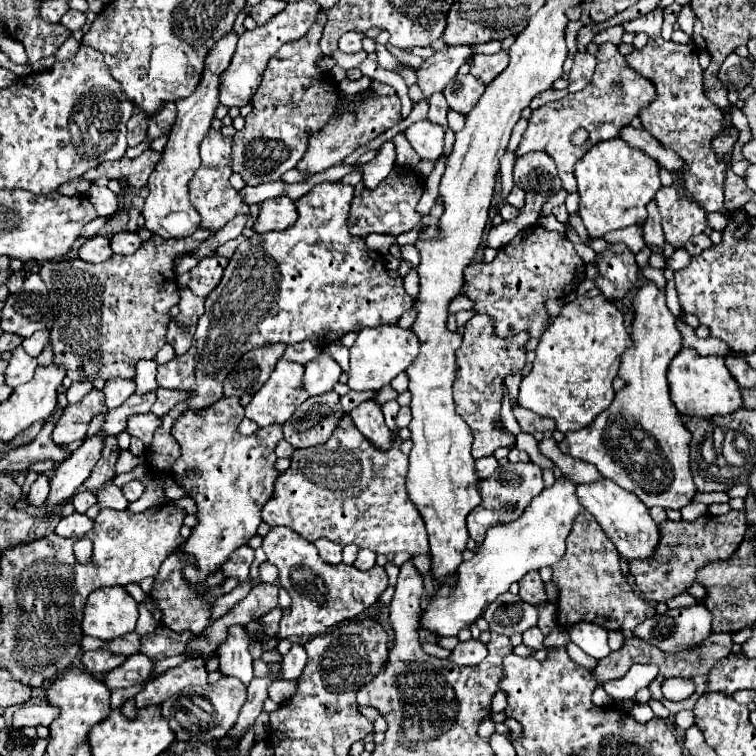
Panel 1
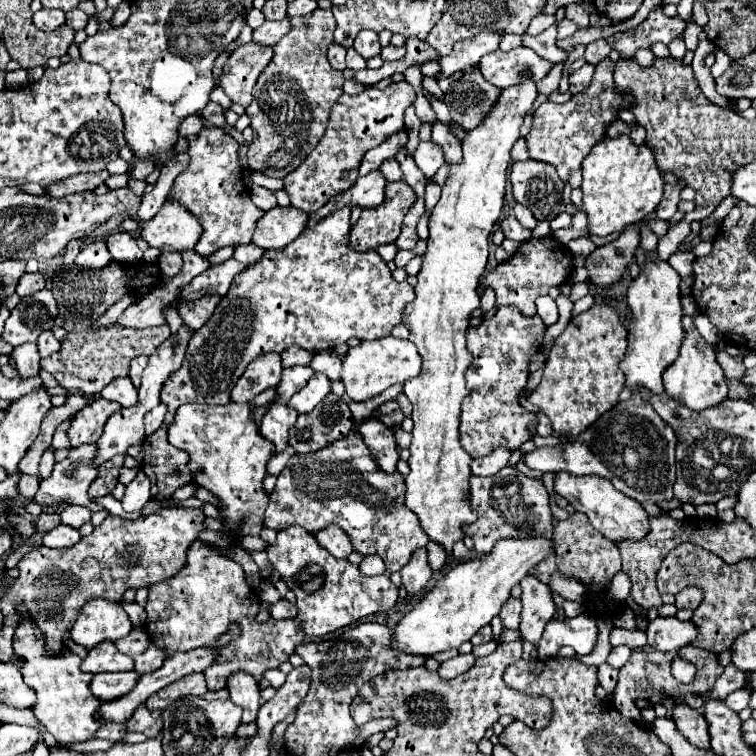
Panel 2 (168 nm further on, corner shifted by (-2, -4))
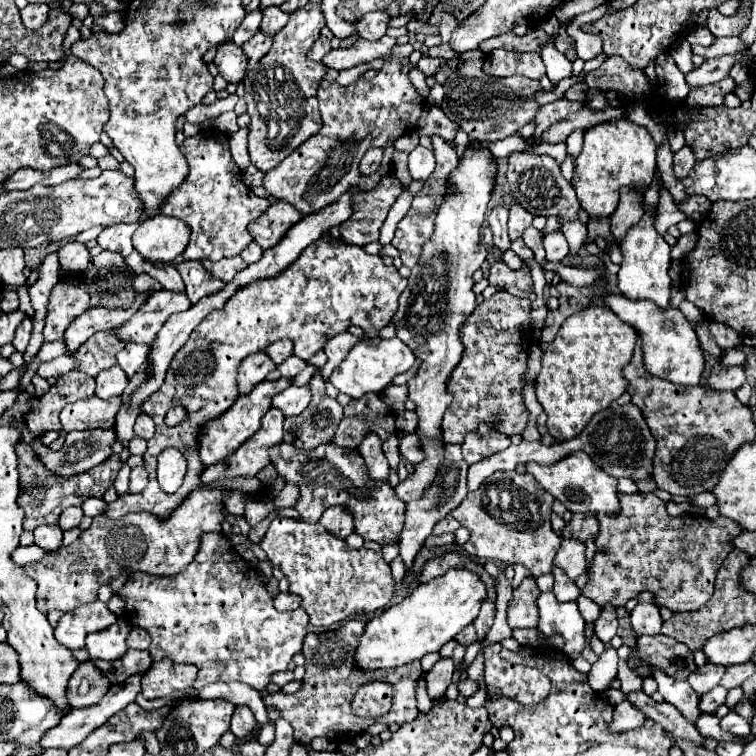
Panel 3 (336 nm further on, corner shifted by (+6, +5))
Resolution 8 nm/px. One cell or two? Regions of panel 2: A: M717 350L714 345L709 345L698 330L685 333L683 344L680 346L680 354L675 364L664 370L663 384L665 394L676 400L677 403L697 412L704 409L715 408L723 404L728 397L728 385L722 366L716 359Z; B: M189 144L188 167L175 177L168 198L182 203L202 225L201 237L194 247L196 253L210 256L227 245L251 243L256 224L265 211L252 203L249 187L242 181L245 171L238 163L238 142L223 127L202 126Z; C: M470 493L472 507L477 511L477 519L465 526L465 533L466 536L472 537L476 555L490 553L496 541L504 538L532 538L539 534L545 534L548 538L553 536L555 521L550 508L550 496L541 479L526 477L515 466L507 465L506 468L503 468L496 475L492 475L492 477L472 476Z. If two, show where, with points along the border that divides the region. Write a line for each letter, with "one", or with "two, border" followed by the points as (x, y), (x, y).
A: one
B: one
C: one

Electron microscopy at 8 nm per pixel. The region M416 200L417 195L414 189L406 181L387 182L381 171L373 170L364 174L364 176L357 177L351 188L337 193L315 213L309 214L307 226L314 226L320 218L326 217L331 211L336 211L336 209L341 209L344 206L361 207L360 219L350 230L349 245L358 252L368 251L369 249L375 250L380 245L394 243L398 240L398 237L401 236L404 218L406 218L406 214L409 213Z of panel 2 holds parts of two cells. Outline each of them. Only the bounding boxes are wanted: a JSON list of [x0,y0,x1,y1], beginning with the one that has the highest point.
[[307,170,387,226],[349,181,417,252]]

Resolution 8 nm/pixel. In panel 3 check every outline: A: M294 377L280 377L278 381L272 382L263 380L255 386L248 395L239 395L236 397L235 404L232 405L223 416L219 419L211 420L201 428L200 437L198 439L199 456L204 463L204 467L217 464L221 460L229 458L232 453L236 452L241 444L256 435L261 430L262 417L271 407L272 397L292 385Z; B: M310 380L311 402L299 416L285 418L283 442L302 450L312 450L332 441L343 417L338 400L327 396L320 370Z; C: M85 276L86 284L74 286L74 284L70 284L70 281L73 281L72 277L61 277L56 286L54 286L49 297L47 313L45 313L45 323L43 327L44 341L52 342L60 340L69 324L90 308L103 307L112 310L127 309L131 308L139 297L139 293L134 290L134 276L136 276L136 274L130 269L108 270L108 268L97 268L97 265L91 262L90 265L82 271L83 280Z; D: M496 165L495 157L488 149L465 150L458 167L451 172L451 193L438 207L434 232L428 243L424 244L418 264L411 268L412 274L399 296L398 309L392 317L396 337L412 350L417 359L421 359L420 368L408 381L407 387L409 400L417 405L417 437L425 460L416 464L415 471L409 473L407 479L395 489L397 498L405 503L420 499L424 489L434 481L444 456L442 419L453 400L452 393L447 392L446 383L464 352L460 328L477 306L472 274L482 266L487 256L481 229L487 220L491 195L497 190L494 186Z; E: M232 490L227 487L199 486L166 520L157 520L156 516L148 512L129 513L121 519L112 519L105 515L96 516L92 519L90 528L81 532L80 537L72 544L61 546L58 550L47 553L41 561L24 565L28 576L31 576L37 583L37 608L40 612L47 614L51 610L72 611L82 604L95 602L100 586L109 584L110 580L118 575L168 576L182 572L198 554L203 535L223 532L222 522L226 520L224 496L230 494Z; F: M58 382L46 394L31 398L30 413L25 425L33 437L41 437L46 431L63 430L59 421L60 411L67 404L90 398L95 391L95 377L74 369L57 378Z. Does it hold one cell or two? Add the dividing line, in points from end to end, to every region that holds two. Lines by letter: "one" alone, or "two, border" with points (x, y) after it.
A: one
B: one
C: one
D: one
E: one
F: one

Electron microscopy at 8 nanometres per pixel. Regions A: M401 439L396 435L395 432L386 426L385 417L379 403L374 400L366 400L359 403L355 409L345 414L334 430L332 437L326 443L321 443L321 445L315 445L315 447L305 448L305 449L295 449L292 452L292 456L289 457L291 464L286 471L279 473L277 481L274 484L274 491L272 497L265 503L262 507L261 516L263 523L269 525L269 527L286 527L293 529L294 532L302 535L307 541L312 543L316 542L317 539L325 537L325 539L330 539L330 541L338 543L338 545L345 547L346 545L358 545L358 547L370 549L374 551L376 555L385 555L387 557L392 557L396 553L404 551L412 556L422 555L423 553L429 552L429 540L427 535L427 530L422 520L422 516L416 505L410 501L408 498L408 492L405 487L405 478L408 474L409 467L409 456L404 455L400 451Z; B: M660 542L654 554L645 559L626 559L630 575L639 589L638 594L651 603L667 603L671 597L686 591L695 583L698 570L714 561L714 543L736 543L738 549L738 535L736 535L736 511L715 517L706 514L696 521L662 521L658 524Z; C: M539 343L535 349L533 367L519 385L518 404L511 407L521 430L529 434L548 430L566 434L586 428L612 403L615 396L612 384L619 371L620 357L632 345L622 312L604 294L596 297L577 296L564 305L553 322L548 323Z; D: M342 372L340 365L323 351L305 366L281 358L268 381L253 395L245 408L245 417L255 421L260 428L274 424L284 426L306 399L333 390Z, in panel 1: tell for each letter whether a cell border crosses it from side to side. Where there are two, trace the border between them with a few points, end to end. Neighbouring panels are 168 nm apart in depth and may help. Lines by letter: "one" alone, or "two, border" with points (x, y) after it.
A: two, border (349, 414), (348, 416), (357, 430), (378, 448), (390, 448), (396, 435)
B: one
C: two, border (518, 404), (541, 416), (547, 416), (552, 419), (556, 429)
D: two, border (305, 366), (301, 377), (301, 387), (309, 396)

